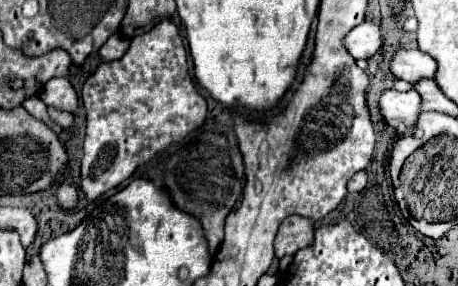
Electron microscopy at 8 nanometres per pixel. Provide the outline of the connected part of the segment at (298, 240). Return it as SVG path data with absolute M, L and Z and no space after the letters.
M287 217L285 223L281 223L281 237L275 237L275 257L295 255L299 249L313 243L313 229L315 223L307 217Z

